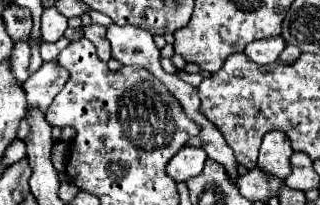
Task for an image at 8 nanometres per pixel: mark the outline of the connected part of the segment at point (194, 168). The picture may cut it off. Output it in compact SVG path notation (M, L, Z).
M183 147L175 157L171 157L171 161L167 163L167 175L181 183L181 181L187 181L195 175L199 175L203 171L203 163L205 163L207 155L203 149L197 149L197 147Z

